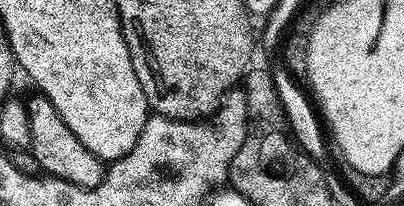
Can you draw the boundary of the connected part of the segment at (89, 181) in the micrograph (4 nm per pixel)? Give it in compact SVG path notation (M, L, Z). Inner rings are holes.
M34 93L34 96L25 104L28 125L31 126L31 143L28 150L39 161L41 170L45 174L54 175L57 179L63 179L72 185L81 187L100 185L100 181L106 175L107 164L100 157L96 157L96 153L92 153L92 149L87 149L81 143L80 137L76 137L76 133L72 133L72 129L68 129L68 125L64 125L64 121L56 113L52 101L48 101L46 96L41 93Z

